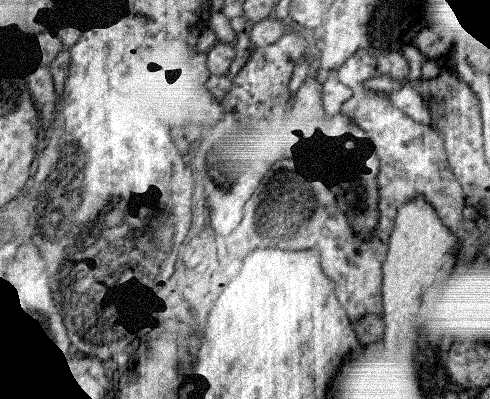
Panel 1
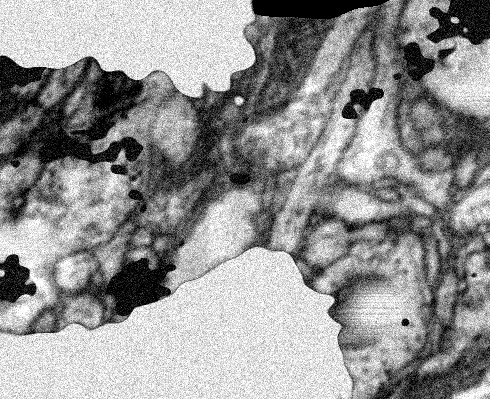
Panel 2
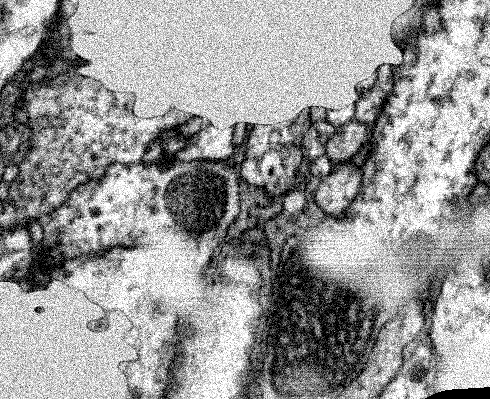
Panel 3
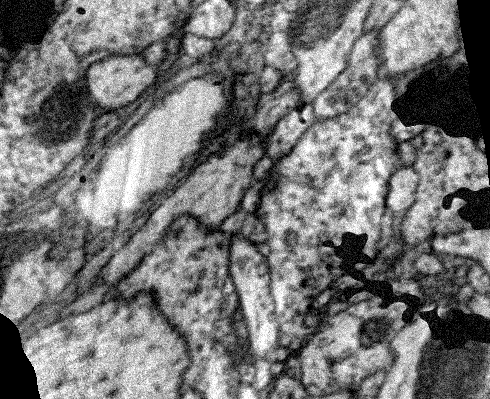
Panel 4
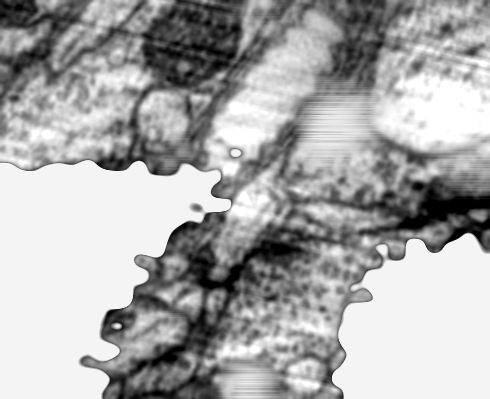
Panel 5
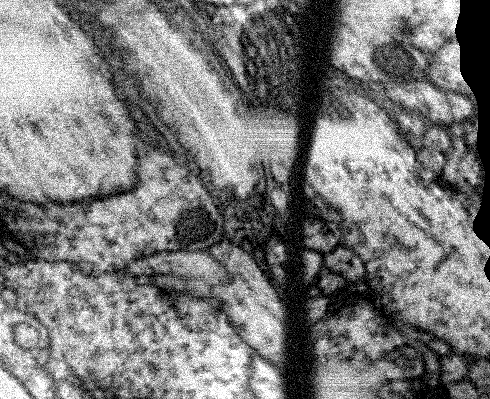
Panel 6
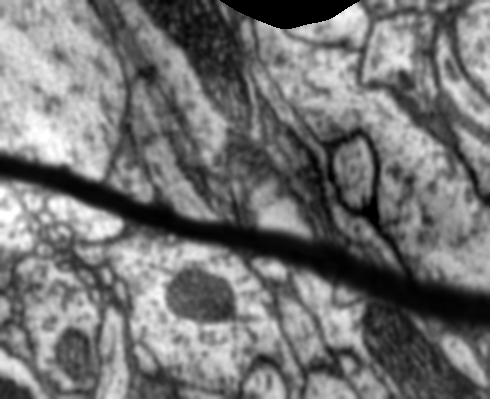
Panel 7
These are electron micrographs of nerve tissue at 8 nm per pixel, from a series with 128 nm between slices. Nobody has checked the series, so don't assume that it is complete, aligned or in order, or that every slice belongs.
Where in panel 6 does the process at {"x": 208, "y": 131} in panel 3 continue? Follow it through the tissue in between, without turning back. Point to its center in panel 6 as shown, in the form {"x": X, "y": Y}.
{"x": 184, "y": 265}

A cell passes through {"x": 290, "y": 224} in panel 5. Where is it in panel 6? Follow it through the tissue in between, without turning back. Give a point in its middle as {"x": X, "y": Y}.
{"x": 195, "y": 286}

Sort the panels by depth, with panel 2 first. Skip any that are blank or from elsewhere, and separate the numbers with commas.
2, 7, 4, 5, 6, 3, 1

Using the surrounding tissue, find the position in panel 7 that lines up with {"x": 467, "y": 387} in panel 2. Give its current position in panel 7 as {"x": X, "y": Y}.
{"x": 93, "y": 390}

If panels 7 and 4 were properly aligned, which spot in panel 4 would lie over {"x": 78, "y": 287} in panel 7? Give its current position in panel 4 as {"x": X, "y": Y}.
{"x": 320, "y": 334}

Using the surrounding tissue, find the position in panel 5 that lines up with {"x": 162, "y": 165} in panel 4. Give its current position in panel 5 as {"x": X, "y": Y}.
{"x": 255, "y": 141}

